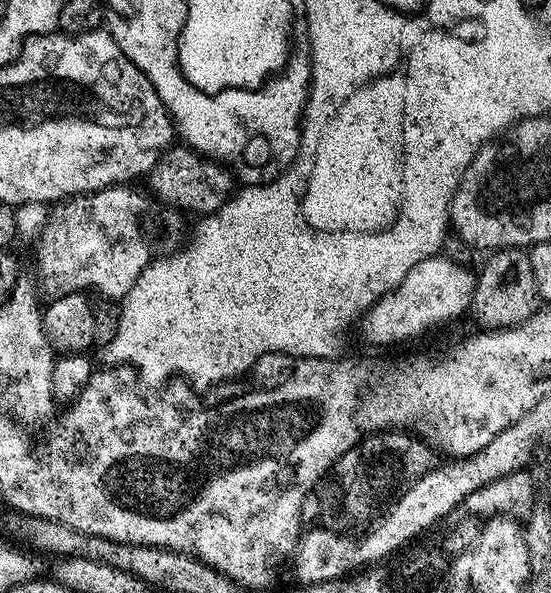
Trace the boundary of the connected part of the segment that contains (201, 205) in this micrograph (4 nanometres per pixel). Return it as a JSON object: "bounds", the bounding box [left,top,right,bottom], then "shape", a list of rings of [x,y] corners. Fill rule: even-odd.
{"bounds":[148,146,236,214],"shape":[[[189,146],[175,147],[172,154],[167,154],[158,161],[157,168],[148,174],[150,180],[149,191],[158,192],[158,196],[168,203],[174,204],[175,209],[185,210],[187,213],[209,214],[215,212],[221,204],[225,204],[235,191],[236,184],[230,181],[230,176],[225,167],[217,159],[203,156]]]}

